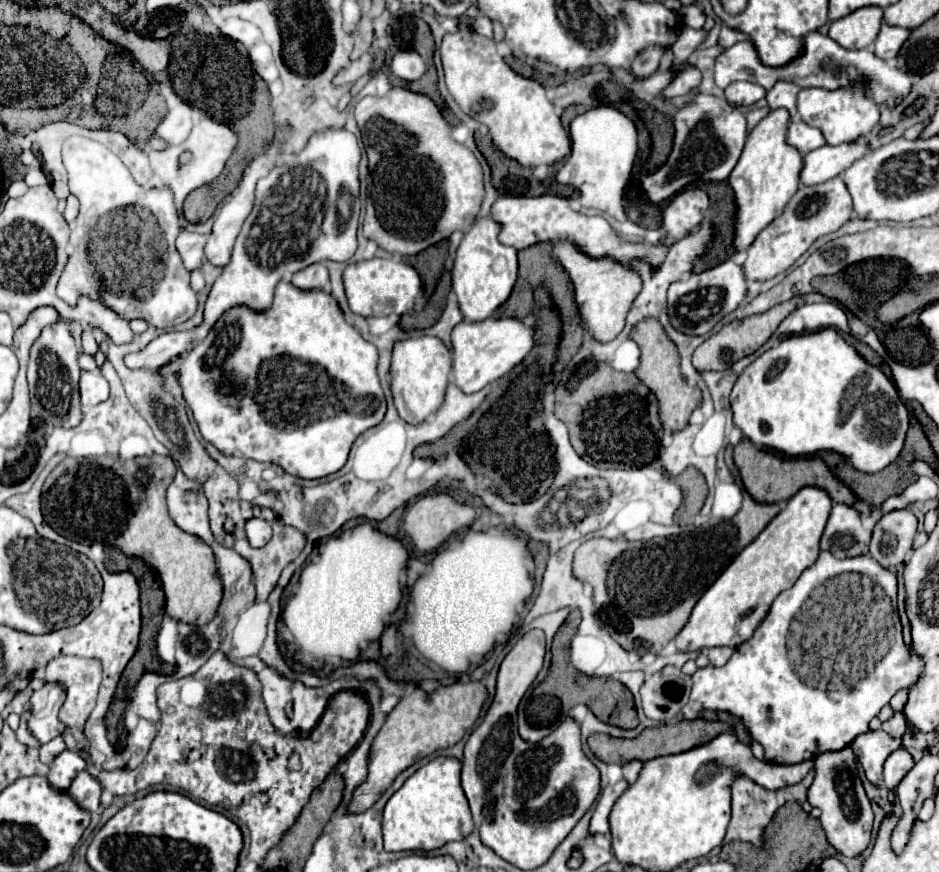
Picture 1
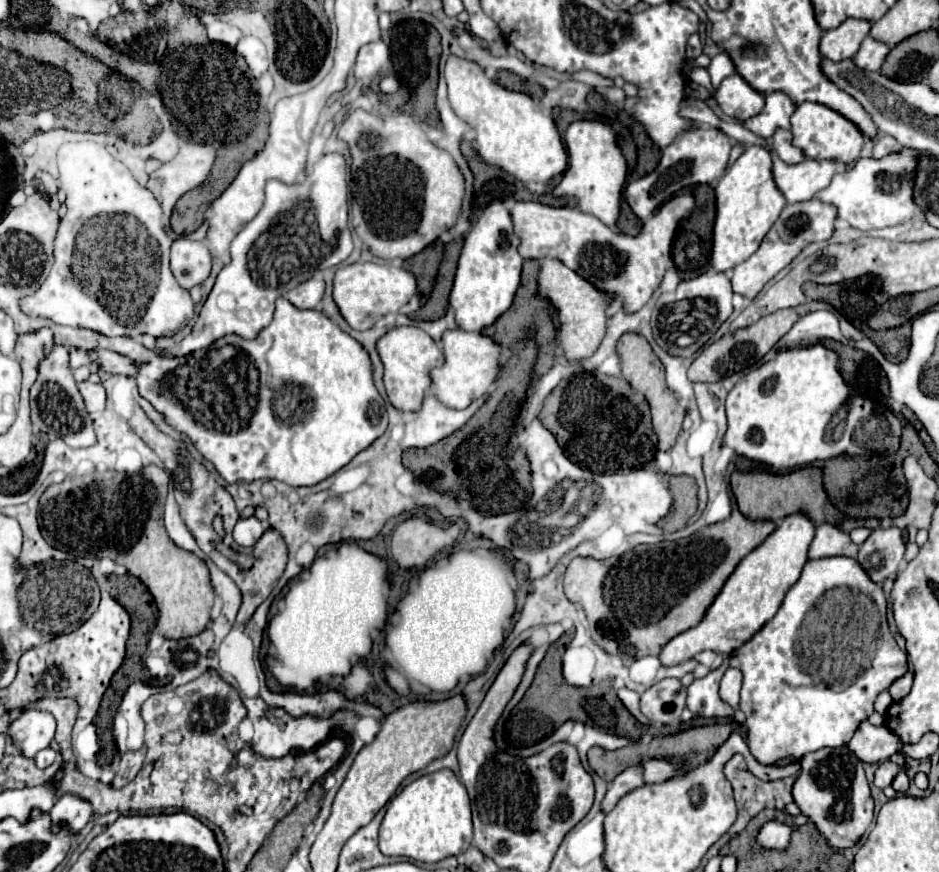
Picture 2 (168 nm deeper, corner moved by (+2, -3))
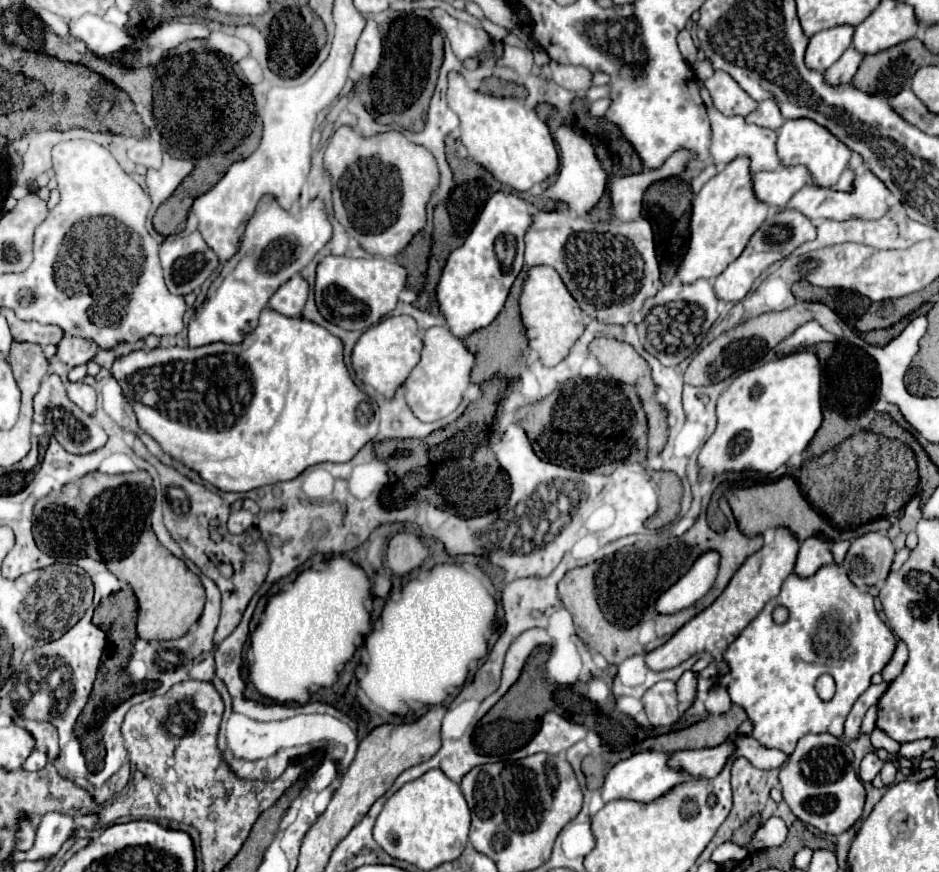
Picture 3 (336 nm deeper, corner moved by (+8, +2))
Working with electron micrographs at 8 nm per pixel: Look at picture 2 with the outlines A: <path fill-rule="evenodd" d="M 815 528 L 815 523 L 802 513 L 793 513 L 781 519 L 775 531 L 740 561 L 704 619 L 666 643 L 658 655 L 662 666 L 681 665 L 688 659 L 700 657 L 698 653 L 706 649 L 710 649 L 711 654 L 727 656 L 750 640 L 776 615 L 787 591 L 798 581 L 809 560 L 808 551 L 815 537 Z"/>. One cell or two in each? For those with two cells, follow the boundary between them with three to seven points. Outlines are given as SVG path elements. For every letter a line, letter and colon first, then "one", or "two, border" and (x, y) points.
A: one

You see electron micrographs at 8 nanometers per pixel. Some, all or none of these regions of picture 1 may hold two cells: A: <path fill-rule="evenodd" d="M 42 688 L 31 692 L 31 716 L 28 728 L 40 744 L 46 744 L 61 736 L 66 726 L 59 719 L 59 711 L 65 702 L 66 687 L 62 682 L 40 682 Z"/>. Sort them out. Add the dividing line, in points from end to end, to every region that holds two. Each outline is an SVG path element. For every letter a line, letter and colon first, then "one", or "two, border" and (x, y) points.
A: one

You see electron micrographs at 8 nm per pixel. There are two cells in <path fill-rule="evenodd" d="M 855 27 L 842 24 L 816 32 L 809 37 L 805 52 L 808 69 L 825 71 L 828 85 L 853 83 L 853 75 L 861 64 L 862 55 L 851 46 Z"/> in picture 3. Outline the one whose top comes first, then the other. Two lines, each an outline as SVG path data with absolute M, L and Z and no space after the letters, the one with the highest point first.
M842 24L816 32L809 37L805 52L805 63L808 69L826 71L839 60L844 51L852 44L855 27Z
M852 46L848 47L839 60L825 71L825 82L828 82L828 85L848 85L853 83L853 75L856 74L861 59L861 53L857 53Z

